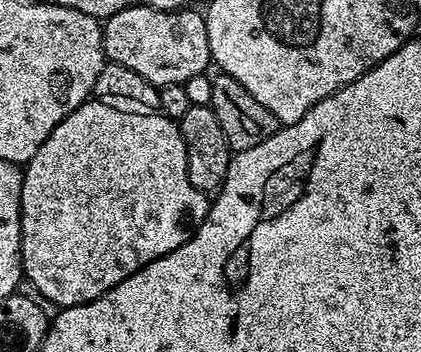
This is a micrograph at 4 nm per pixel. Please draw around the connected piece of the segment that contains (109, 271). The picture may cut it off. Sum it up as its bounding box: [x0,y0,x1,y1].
[20,99,210,307]

